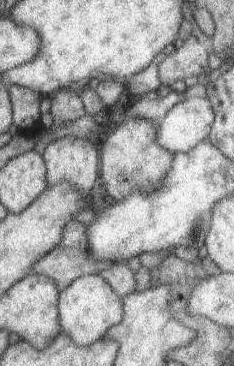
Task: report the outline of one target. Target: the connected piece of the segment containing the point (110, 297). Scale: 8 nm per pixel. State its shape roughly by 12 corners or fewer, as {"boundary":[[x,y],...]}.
{"boundary":[[104,275],[62,295],[64,333],[90,347],[124,323],[126,299]]}

